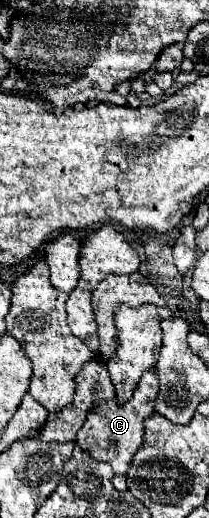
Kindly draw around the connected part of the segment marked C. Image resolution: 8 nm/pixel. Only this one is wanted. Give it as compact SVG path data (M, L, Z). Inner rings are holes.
M145 371L141 381L137 383L133 397L127 403L119 403L117 397L105 401L105 403L95 403L95 407L89 411L87 421L83 423L81 431L77 433L77 443L89 451L91 457L97 461L105 461L113 467L115 473L127 473L131 459L135 451L143 443L143 421L145 417L153 415L153 403L157 401L157 387L159 379L155 371Z

